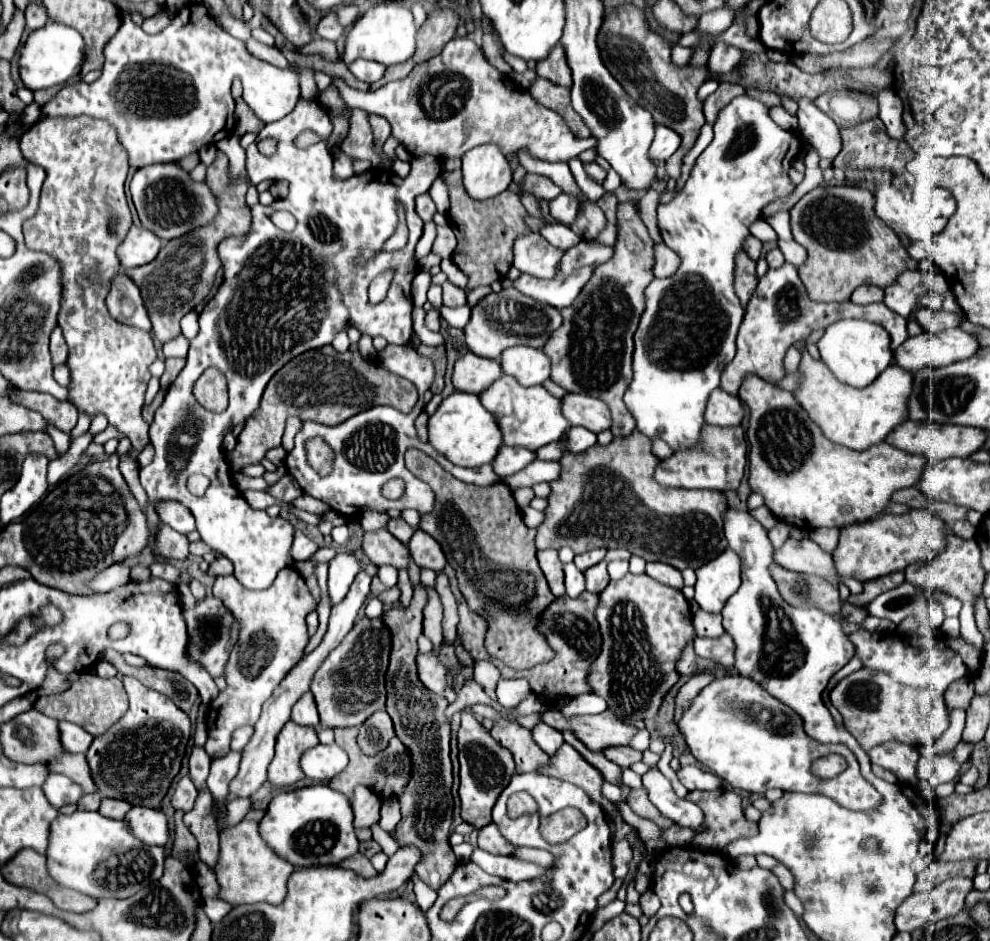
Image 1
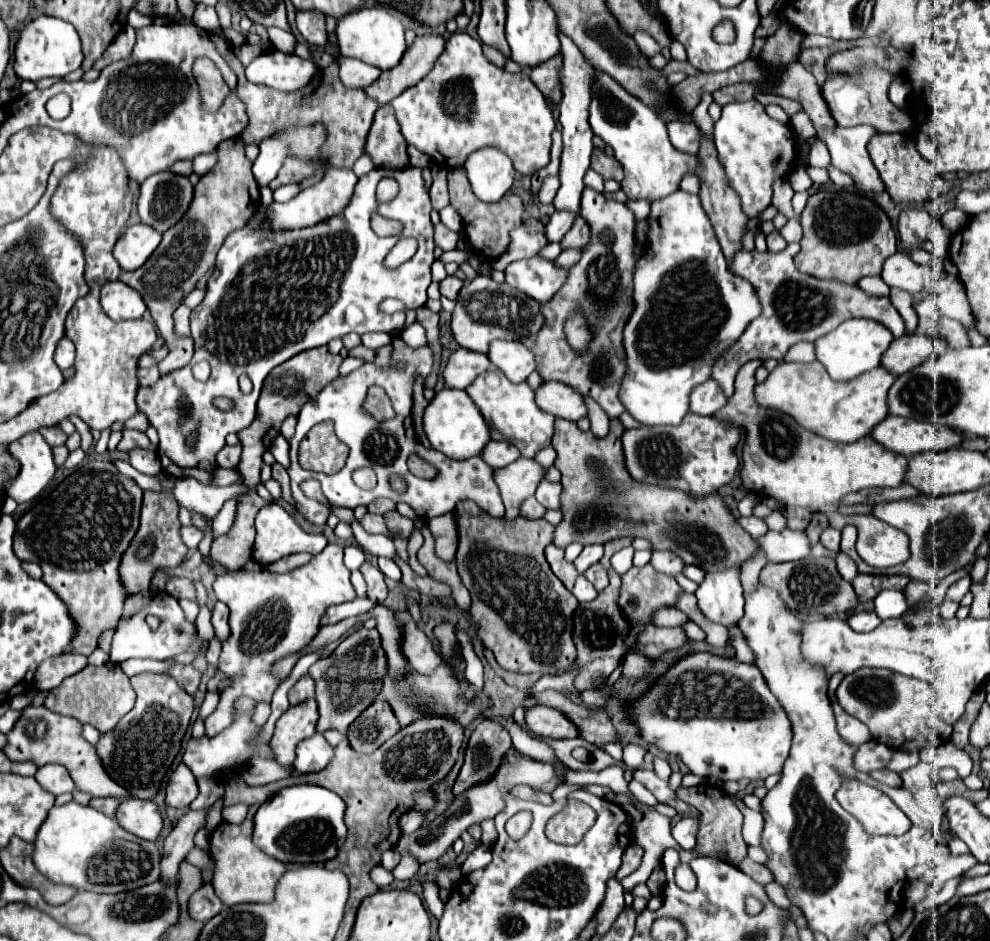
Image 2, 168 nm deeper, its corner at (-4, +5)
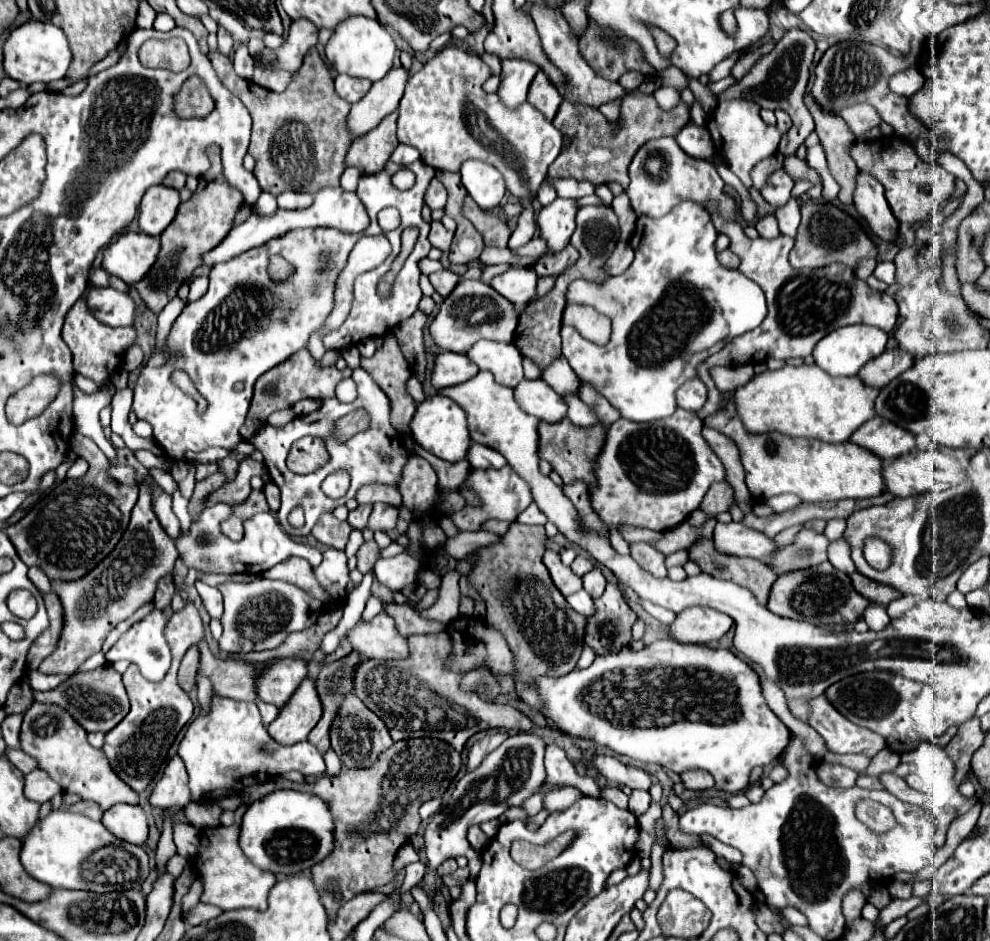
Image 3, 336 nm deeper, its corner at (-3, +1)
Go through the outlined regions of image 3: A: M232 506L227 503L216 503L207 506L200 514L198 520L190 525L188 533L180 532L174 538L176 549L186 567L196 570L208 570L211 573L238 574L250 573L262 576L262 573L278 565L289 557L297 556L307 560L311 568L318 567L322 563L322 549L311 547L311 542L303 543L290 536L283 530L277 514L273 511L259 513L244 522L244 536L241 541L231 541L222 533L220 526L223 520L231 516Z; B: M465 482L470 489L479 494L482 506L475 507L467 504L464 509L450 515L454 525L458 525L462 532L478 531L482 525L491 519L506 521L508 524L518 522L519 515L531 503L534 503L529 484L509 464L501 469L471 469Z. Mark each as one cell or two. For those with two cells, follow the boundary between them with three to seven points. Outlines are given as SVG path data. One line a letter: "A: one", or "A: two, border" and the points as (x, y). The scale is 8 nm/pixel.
A: one
B: one

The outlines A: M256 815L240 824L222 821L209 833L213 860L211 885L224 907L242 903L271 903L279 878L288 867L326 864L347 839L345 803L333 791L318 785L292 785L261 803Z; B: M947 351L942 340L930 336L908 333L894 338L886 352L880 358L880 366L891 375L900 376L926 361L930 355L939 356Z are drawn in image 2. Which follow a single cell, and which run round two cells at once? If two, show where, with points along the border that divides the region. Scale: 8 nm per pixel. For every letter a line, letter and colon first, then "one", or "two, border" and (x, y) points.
A: two, border (253, 820), (251, 841), (261, 851), (288, 866)
B: one

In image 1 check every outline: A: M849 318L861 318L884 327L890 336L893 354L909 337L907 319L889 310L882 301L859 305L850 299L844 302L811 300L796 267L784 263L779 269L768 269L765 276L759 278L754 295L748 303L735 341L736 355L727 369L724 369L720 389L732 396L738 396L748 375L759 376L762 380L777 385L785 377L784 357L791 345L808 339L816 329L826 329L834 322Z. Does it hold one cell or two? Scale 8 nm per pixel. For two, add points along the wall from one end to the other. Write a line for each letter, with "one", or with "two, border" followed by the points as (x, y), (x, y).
A: one

